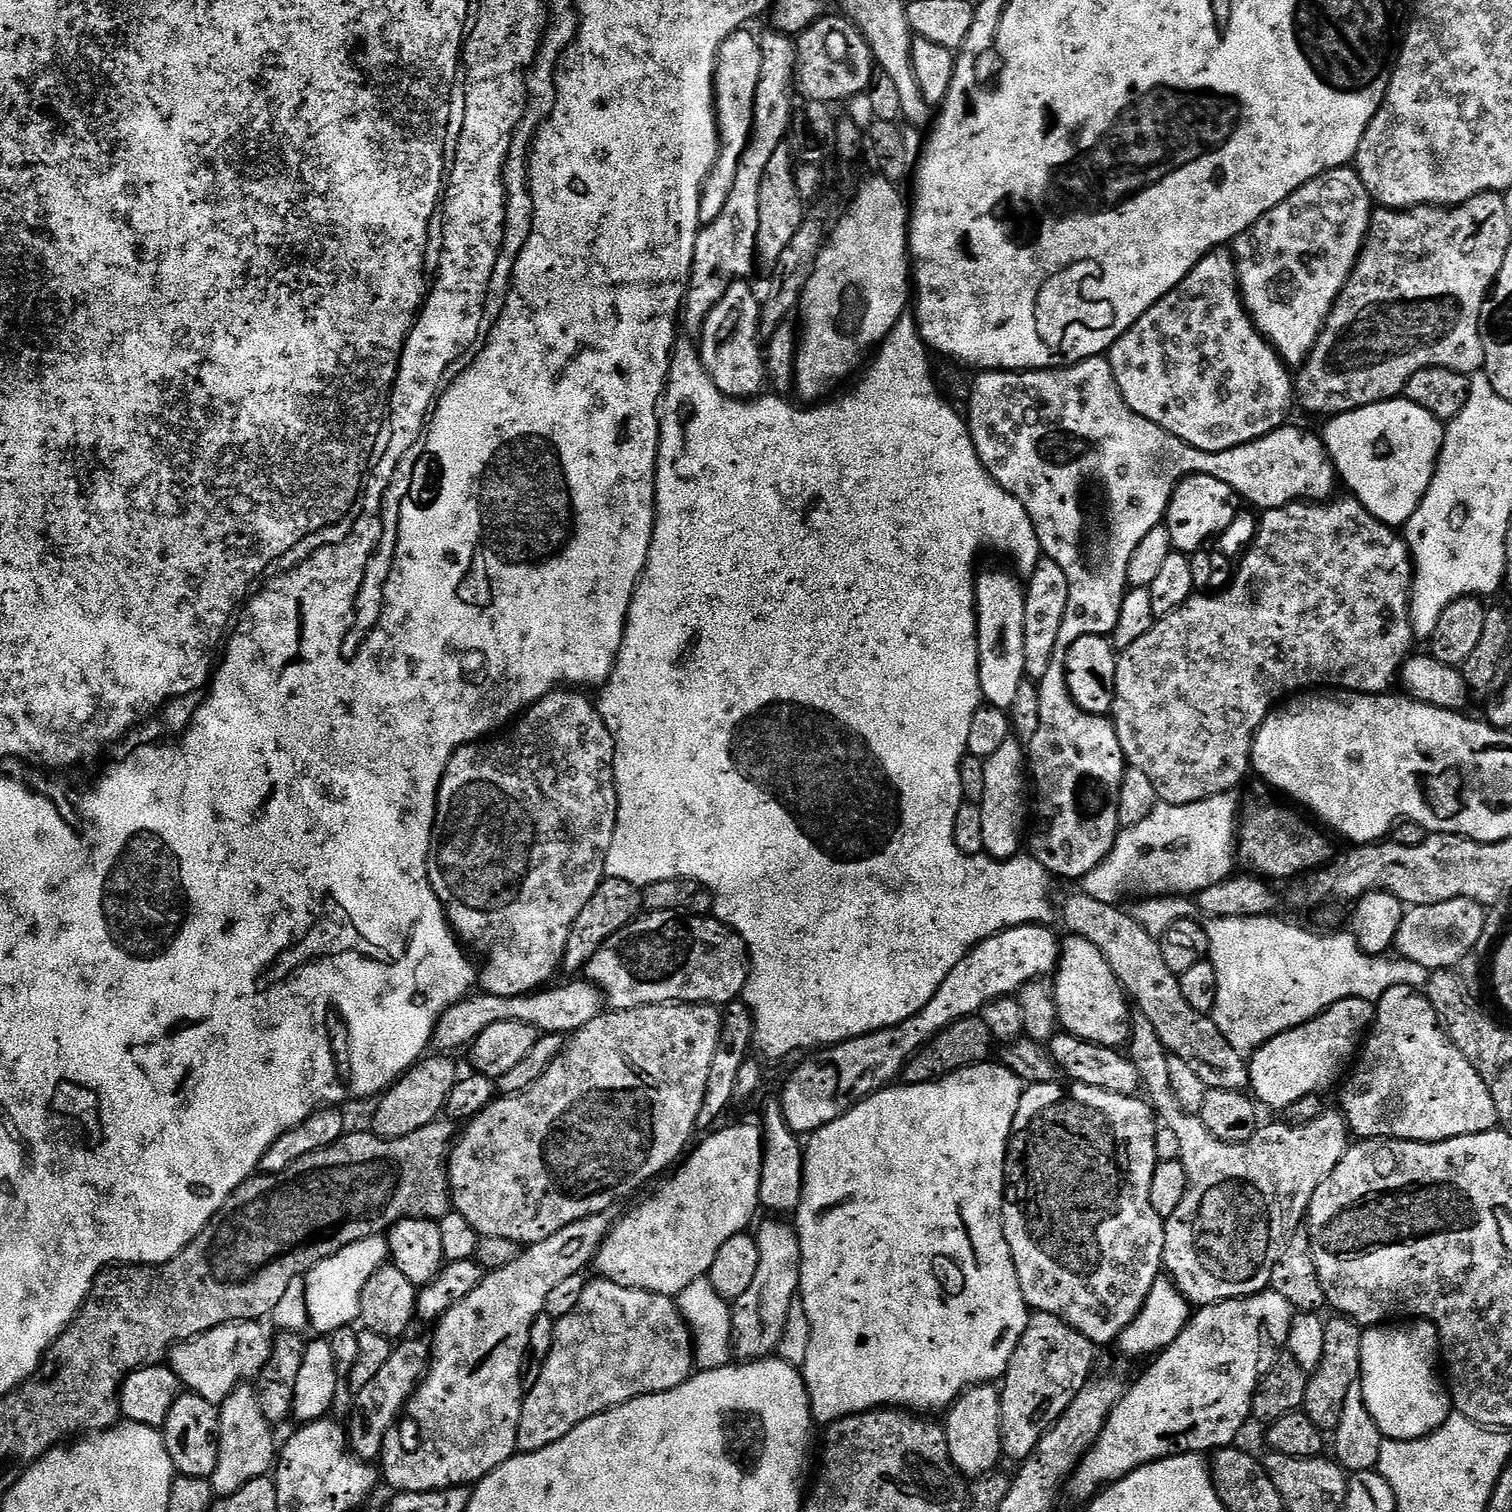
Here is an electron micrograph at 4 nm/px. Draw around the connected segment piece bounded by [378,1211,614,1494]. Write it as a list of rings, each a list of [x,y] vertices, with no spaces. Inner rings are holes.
[[[611,1211],[599,1212],[590,1218],[582,1218],[570,1226],[558,1230],[558,1234],[550,1234],[550,1238],[546,1238],[542,1242],[527,1245],[519,1256],[515,1256],[513,1260],[501,1263],[501,1268],[496,1268],[493,1272],[491,1269],[485,1275],[482,1283],[474,1290],[470,1290],[470,1294],[466,1294],[435,1325],[436,1337],[431,1337],[430,1340],[428,1370],[424,1373],[424,1379],[416,1385],[416,1392],[409,1398],[408,1407],[404,1409],[400,1419],[393,1424],[390,1431],[386,1434],[384,1448],[380,1451],[378,1457],[378,1464],[382,1469],[383,1483],[385,1480],[393,1488],[391,1490],[393,1493],[437,1492],[446,1488],[472,1486],[479,1482],[482,1477],[489,1476],[498,1466],[506,1463],[511,1456],[517,1455],[518,1422],[522,1418],[522,1402],[524,1401],[526,1391],[524,1383],[520,1380],[520,1371],[522,1370],[522,1362],[524,1361],[524,1355],[530,1342],[530,1326],[534,1326],[534,1322],[539,1316],[545,1315],[544,1303],[546,1302],[546,1297],[550,1295],[550,1290],[554,1290],[554,1286],[558,1286],[558,1282],[563,1282],[569,1274],[584,1272],[587,1269],[587,1264],[589,1267],[595,1261],[596,1251],[600,1249],[600,1243],[608,1237],[608,1232],[614,1223],[614,1216],[612,1215],[613,1213]]]

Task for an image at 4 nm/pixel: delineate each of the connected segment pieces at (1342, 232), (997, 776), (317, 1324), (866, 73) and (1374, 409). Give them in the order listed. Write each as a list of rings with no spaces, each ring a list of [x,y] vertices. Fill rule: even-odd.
[[[1345,166],[1324,172],[1318,178],[1306,182],[1297,192],[1290,194],[1290,198],[1286,198],[1278,206],[1274,206],[1274,210],[1270,210],[1258,222],[1254,222],[1254,226],[1250,226],[1243,234],[1236,237],[1234,255],[1236,257],[1236,277],[1240,283],[1240,299],[1244,301],[1244,309],[1247,310],[1248,316],[1252,320],[1252,325],[1271,344],[1273,350],[1278,353],[1285,364],[1289,366],[1303,364],[1312,352],[1312,348],[1318,342],[1326,318],[1330,314],[1334,302],[1340,297],[1340,291],[1346,286],[1346,282],[1352,273],[1352,267],[1356,265],[1356,260],[1360,257],[1360,251],[1364,248],[1364,239],[1368,236],[1368,222],[1372,219],[1373,211],[1374,201],[1369,196],[1359,172],[1356,171],[1355,167]]]
[[[1009,738],[1002,742],[999,750],[994,750],[990,762],[985,763],[986,794],[979,804],[982,814],[982,842],[984,852],[993,860],[1012,860],[1021,855],[1020,831],[1028,816],[1030,820],[1030,800],[1024,797],[1024,776],[1026,780],[1026,748],[1021,741]]]
[[[387,1235],[370,1236],[350,1242],[338,1254],[318,1262],[304,1277],[306,1286],[306,1310],[311,1331],[316,1334],[330,1334],[334,1330],[352,1326],[360,1320],[360,1299],[362,1286],[370,1282],[370,1274],[389,1263]]]
[[[825,14],[814,26],[795,37],[796,83],[795,91],[804,95],[805,101],[817,100],[833,106],[839,100],[863,97],[868,91],[874,71],[872,51],[866,38],[843,14]]]
[[[1403,398],[1384,400],[1380,404],[1362,406],[1353,412],[1333,416],[1322,431],[1322,439],[1332,465],[1336,468],[1339,483],[1344,484],[1349,493],[1356,497],[1374,518],[1383,524],[1403,526],[1407,524],[1414,510],[1422,502],[1436,473],[1436,460],[1440,457],[1440,447],[1444,444],[1445,425],[1430,410],[1422,410],[1414,402]]]

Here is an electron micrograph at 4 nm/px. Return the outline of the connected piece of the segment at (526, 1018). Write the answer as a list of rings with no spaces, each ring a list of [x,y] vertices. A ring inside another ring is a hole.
[[[572,978],[569,984],[561,988],[545,987],[526,996],[489,996],[487,994],[469,995],[456,1004],[451,1004],[440,1016],[436,1024],[436,1033],[432,1036],[431,1051],[436,1054],[456,1054],[456,1051],[467,1049],[494,1022],[526,1022],[543,1034],[558,1034],[567,1037],[582,1030],[586,1022],[594,1022],[600,1013],[605,1011],[606,1001],[600,989],[587,978]]]

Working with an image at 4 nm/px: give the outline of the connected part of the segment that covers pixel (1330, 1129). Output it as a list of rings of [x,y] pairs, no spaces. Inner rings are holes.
[[[1139,1010],[1130,1016],[1130,1039],[1126,1052],[1134,1066],[1138,1066],[1143,1091],[1148,1091],[1147,1103],[1159,1123],[1174,1130],[1178,1138],[1179,1160],[1186,1170],[1186,1198],[1182,1198],[1178,1210],[1164,1221],[1164,1268],[1167,1275],[1181,1294],[1196,1306],[1216,1304],[1220,1300],[1239,1300],[1241,1296],[1265,1291],[1271,1285],[1272,1271],[1282,1250],[1305,1223],[1314,1190],[1334,1174],[1334,1166],[1338,1166],[1348,1153],[1350,1129],[1347,1120],[1339,1111],[1325,1110],[1309,1124],[1265,1123],[1246,1142],[1222,1142],[1206,1130],[1197,1113],[1187,1112],[1182,1102],[1178,1102],[1178,1094],[1174,1094],[1170,1086],[1170,1053],[1162,1046],[1150,1018]]]

